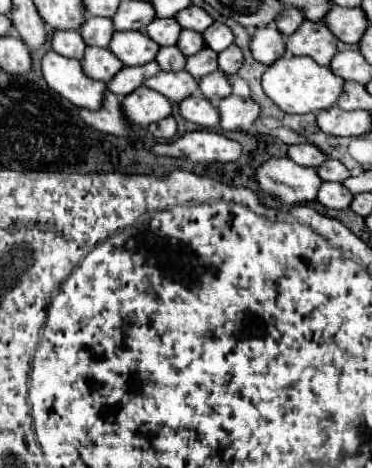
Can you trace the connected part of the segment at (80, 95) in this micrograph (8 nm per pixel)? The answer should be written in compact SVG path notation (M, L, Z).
M47 51L41 61L43 77L51 91L59 93L79 109L101 109L107 93L107 83L87 77L79 59L63 57Z

